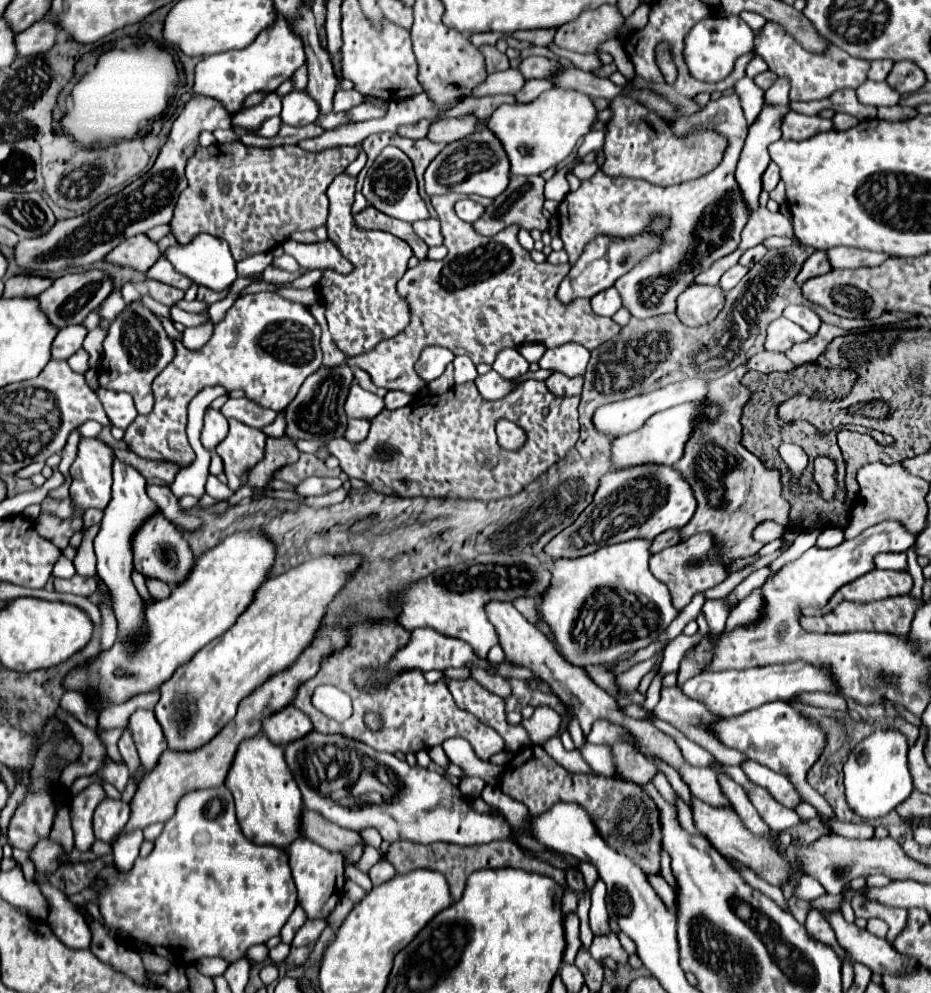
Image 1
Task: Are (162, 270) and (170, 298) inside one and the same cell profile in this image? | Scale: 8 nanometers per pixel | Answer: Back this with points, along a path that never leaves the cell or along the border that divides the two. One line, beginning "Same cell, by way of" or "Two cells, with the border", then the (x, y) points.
Two cells, with the border (147, 279), (157, 280), (158, 282), (163, 282), (164, 284), (169, 284), (170, 286), (181, 288), (183, 291), (185, 291)

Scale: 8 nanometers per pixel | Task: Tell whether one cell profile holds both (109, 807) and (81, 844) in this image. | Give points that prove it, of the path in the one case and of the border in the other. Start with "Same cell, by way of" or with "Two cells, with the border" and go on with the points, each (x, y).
Two cells, with the border (95, 839), (95, 834), (93, 831), (93, 813), (96, 811), (98, 804), (107, 796)

